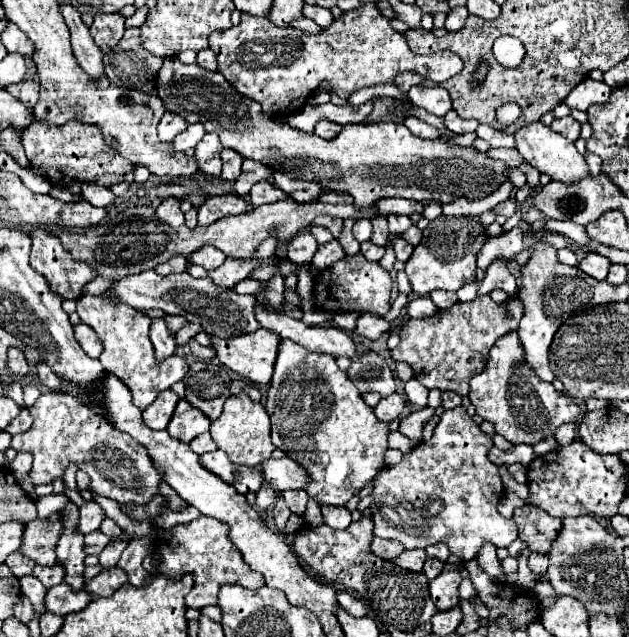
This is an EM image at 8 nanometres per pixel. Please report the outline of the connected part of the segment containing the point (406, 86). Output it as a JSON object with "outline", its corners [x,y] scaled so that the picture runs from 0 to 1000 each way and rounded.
{"outline":[[[644,115],[644,118],[628,121],[628,133],[631,133],[631,140],[638,146],[647,146],[657,133],[692,133],[692,130],[682,130],[679,124],[669,124],[669,121],[657,118],[657,115]]]}

